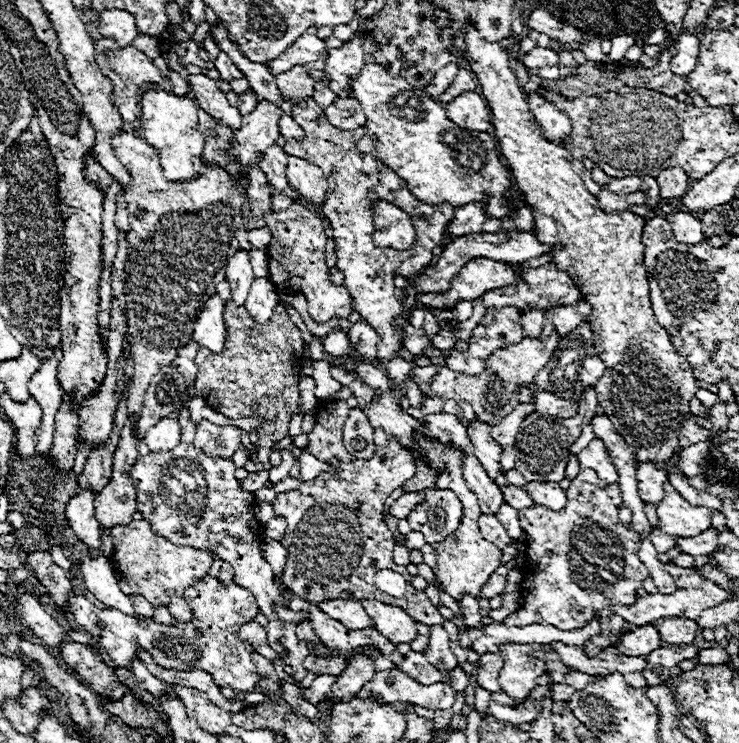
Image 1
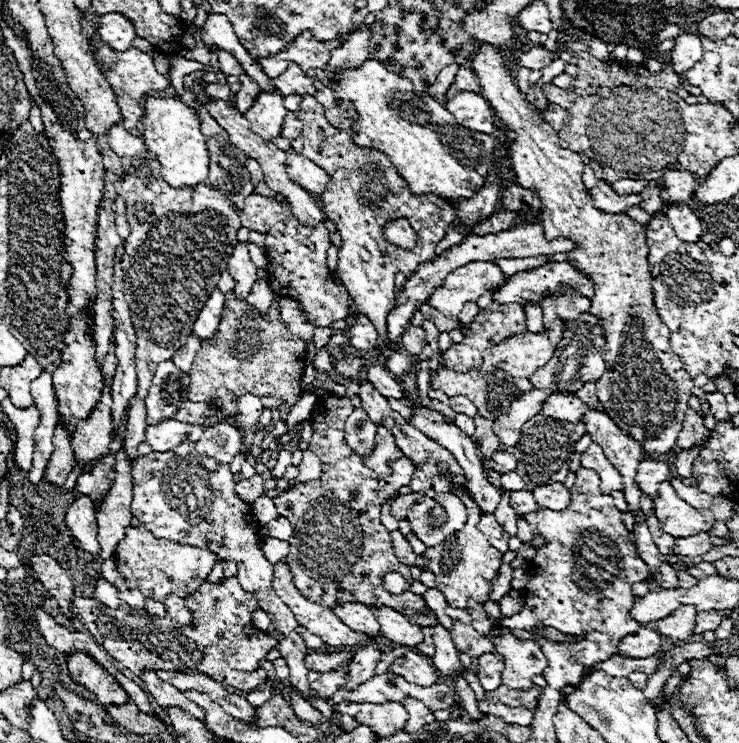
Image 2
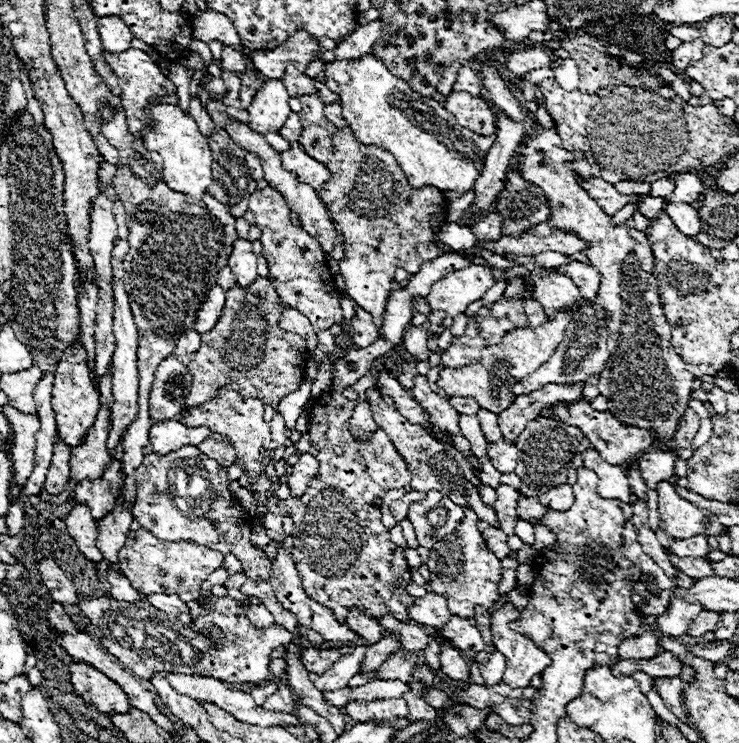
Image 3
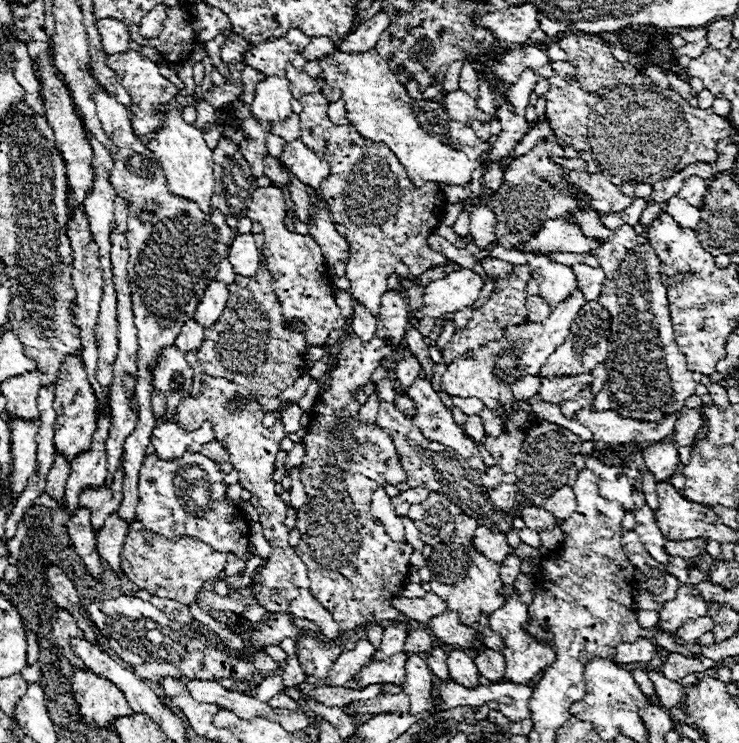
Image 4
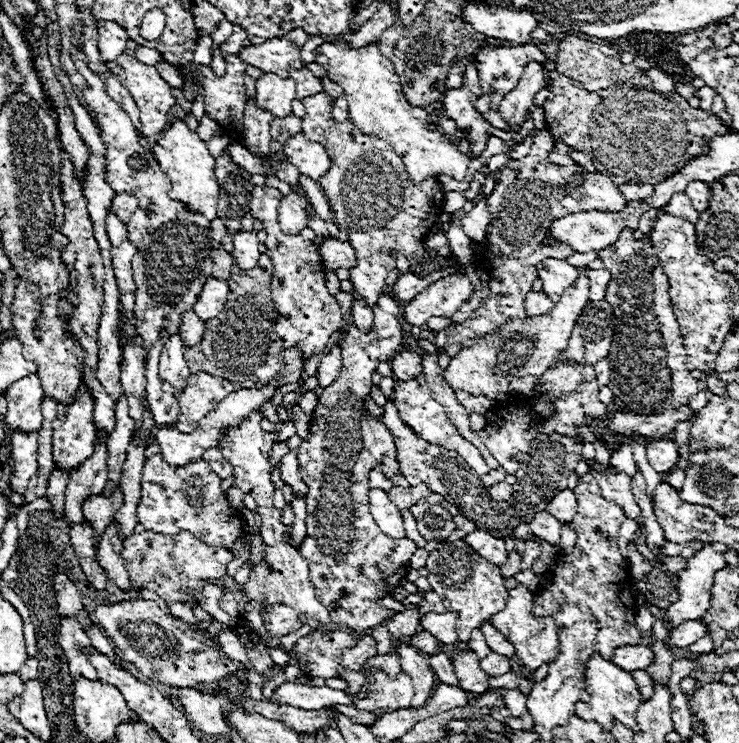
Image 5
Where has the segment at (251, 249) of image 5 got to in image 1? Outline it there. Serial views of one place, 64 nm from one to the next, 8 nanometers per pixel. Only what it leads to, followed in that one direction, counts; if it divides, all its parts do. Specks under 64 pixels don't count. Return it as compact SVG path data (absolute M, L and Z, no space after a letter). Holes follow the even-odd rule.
M238 250L232 260L226 266L226 278L232 286L232 300L236 302L236 306L244 306L246 296L250 292L250 284L256 278L250 266L250 258L246 250Z

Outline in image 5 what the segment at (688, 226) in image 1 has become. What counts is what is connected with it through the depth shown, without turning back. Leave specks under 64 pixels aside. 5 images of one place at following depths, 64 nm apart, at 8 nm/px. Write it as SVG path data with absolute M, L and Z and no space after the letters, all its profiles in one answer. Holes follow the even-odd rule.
M676 192L676 194L668 200L668 204L662 208L662 212L668 212L668 214L672 214L672 216L686 216L686 220L692 220L694 224L696 224L696 220L700 218L698 212L692 208L688 196L682 194L682 192Z

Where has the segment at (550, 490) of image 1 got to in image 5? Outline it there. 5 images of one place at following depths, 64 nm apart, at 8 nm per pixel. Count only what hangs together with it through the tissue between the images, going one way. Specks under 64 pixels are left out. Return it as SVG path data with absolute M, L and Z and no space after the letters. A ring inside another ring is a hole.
M562 490L556 498L550 500L546 512L550 512L552 516L556 516L556 520L560 520L562 524L570 524L572 518L576 516L578 512L578 502L576 502L576 496L572 490Z

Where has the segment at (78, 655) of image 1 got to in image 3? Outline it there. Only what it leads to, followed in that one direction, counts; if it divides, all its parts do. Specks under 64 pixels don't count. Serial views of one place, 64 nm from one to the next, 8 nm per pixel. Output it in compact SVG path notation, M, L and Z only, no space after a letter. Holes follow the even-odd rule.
M70 664L70 676L74 692L82 696L88 706L94 706L98 714L130 712L128 696L124 694L124 690L116 682L108 680L102 672L96 672L96 668L92 668L90 664Z

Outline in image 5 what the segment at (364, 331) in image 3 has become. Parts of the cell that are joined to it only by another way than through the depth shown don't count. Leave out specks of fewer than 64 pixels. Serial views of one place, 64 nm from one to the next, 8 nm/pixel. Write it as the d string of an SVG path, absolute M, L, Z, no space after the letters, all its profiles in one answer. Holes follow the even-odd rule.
M354 300L352 302L352 322L360 330L368 330L372 326L372 322L374 322L372 308L364 300Z

